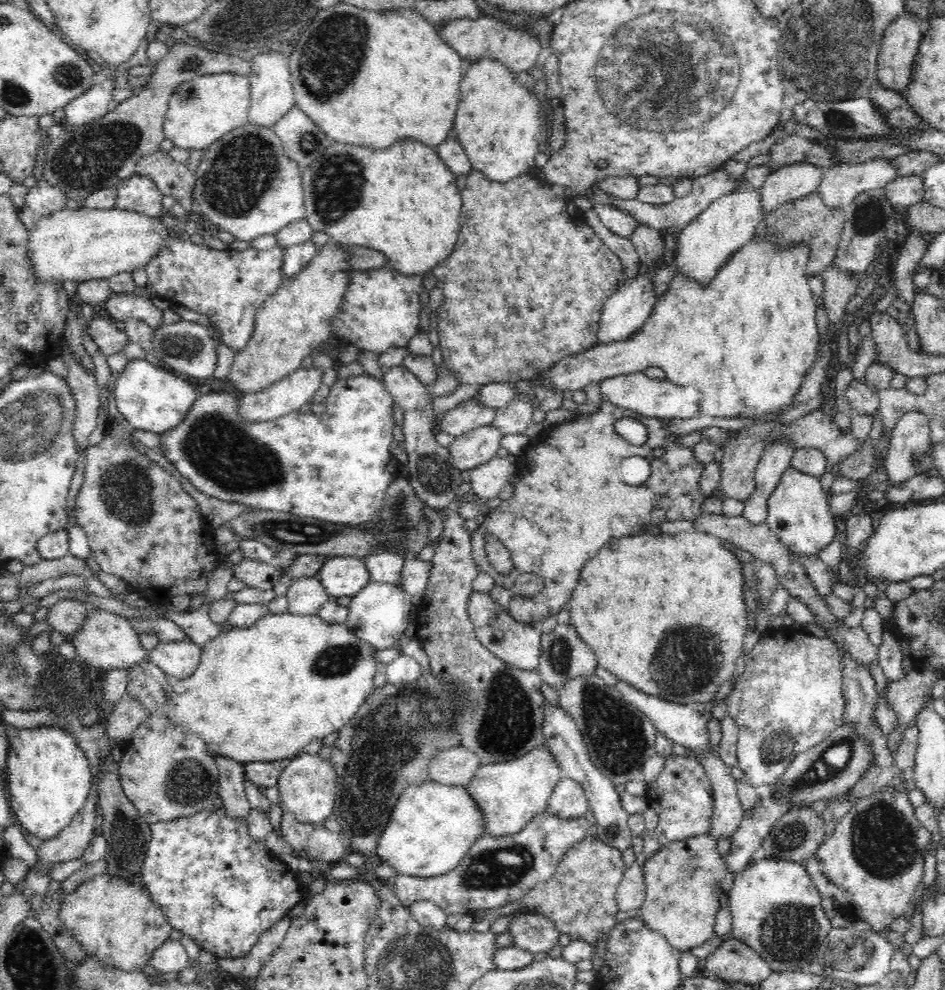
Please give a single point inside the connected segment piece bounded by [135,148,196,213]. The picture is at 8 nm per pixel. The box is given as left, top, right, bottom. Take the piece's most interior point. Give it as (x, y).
(173, 178)

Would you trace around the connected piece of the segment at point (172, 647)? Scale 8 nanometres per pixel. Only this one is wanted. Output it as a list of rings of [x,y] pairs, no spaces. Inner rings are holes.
[[[191,640],[178,642],[160,641],[149,651],[146,660],[158,666],[173,681],[192,676],[198,668],[202,649]]]

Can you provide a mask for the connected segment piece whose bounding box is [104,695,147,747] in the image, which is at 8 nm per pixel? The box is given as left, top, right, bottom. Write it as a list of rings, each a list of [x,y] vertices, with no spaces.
[[[128,695],[123,696],[104,727],[112,746],[123,747],[146,716],[147,710],[144,706],[130,699]]]

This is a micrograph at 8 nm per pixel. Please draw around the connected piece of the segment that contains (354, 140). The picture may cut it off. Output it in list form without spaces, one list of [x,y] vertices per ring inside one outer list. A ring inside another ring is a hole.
[[[340,1],[320,10],[302,32],[296,50],[288,52],[295,103],[332,141],[386,148],[398,138],[415,138],[438,147],[453,133],[465,67],[462,56],[443,40],[440,28],[408,8],[374,12]]]

